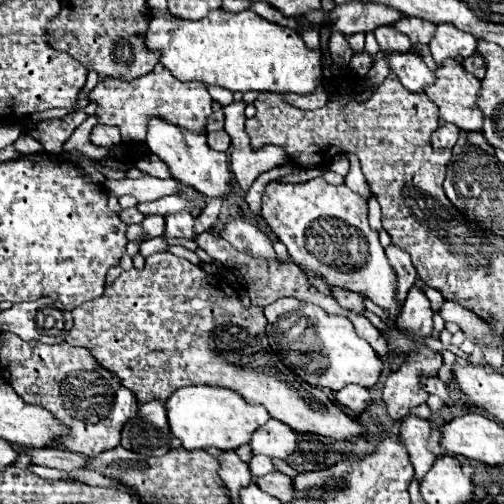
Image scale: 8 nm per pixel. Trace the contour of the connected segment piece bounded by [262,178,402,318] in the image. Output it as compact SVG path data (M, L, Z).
M314 178L304 184L282 184L282 182L268 182L262 194L262 218L272 228L272 232L286 244L288 254L292 260L308 270L316 272L316 276L324 278L332 286L340 286L352 292L362 292L380 308L388 310L392 318L400 314L402 304L396 304L396 272L388 264L384 248L378 240L378 232L368 224L368 202L352 192L348 186L332 186L324 178Z

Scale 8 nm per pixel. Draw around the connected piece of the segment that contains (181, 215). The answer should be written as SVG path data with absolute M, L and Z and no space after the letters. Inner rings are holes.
M180 210L176 214L168 214L166 216L166 234L168 238L174 236L182 236L192 240L194 238L194 216L186 210Z

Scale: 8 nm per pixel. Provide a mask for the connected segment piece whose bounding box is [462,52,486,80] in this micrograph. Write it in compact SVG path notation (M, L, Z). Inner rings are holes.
M474 52L474 54L472 54L472 58L466 58L466 60L462 62L462 66L464 66L468 72L472 72L478 80L482 80L482 78L484 78L484 74L486 74L484 58L482 58L478 52Z

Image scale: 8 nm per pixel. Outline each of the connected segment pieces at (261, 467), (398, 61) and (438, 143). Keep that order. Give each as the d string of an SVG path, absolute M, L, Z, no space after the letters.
M254 456L248 462L248 468L250 468L250 474L254 478L260 478L260 476L266 476L274 466L272 466L272 460L270 458L266 458L266 456Z
M386 52L386 60L390 70L398 74L400 82L410 92L424 92L426 84L434 82L432 70L414 52Z
M442 124L432 132L432 146L434 148L452 148L458 140L460 128L456 128L454 124Z

